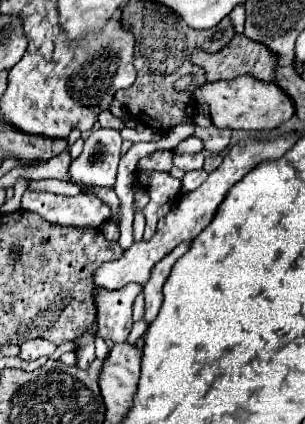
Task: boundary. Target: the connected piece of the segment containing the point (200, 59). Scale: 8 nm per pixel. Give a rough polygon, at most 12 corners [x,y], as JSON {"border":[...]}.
{"border":[[236,35],[218,53],[192,63],[206,81],[252,75],[274,81],[276,59],[260,43]]}

